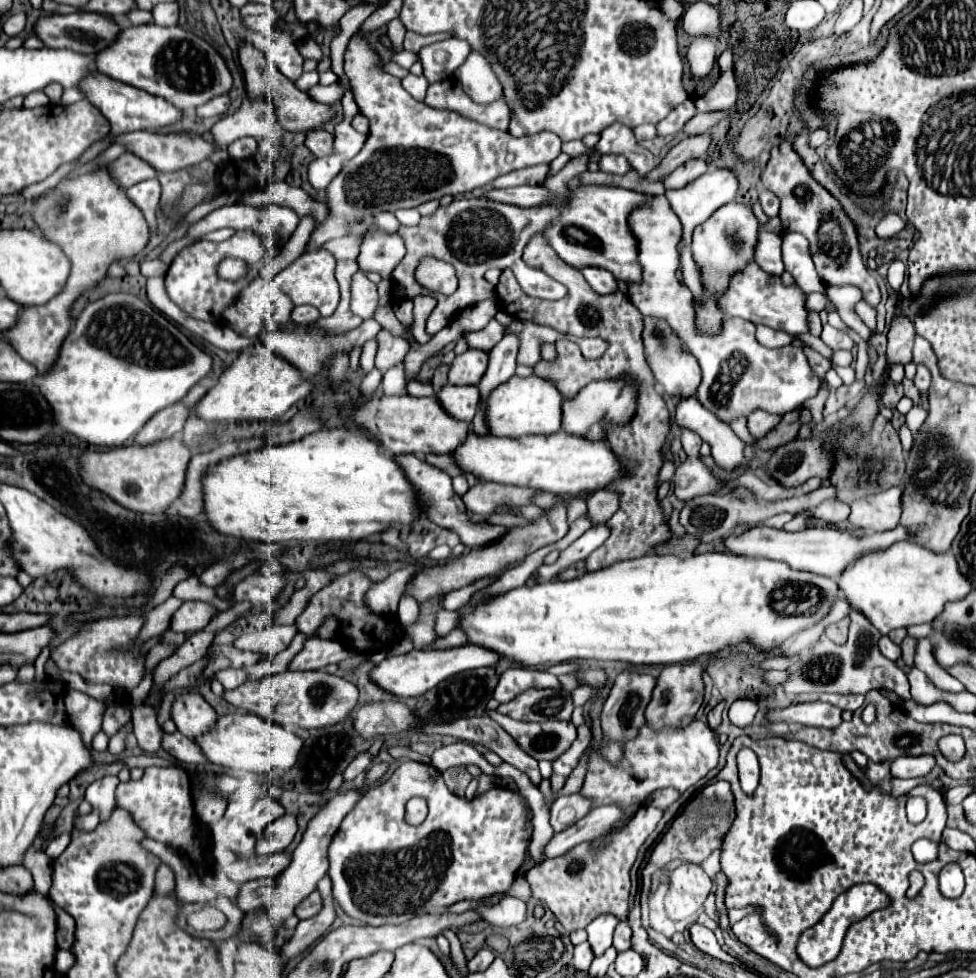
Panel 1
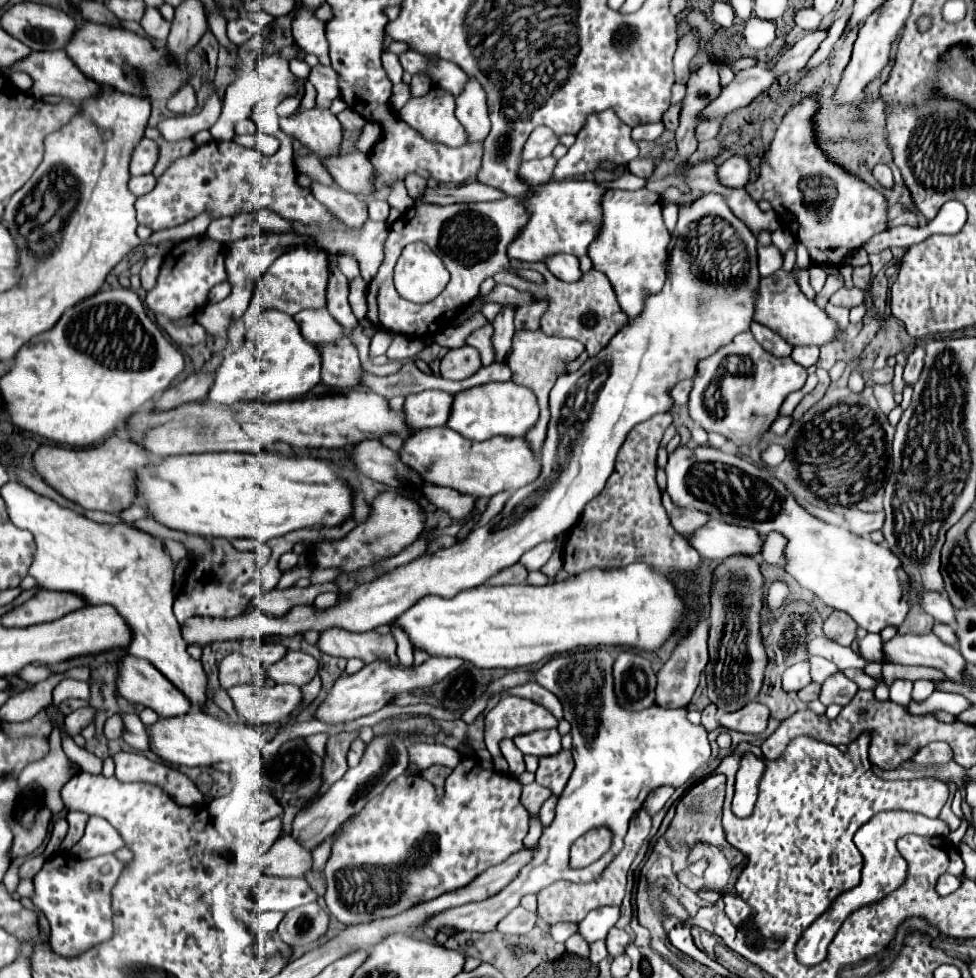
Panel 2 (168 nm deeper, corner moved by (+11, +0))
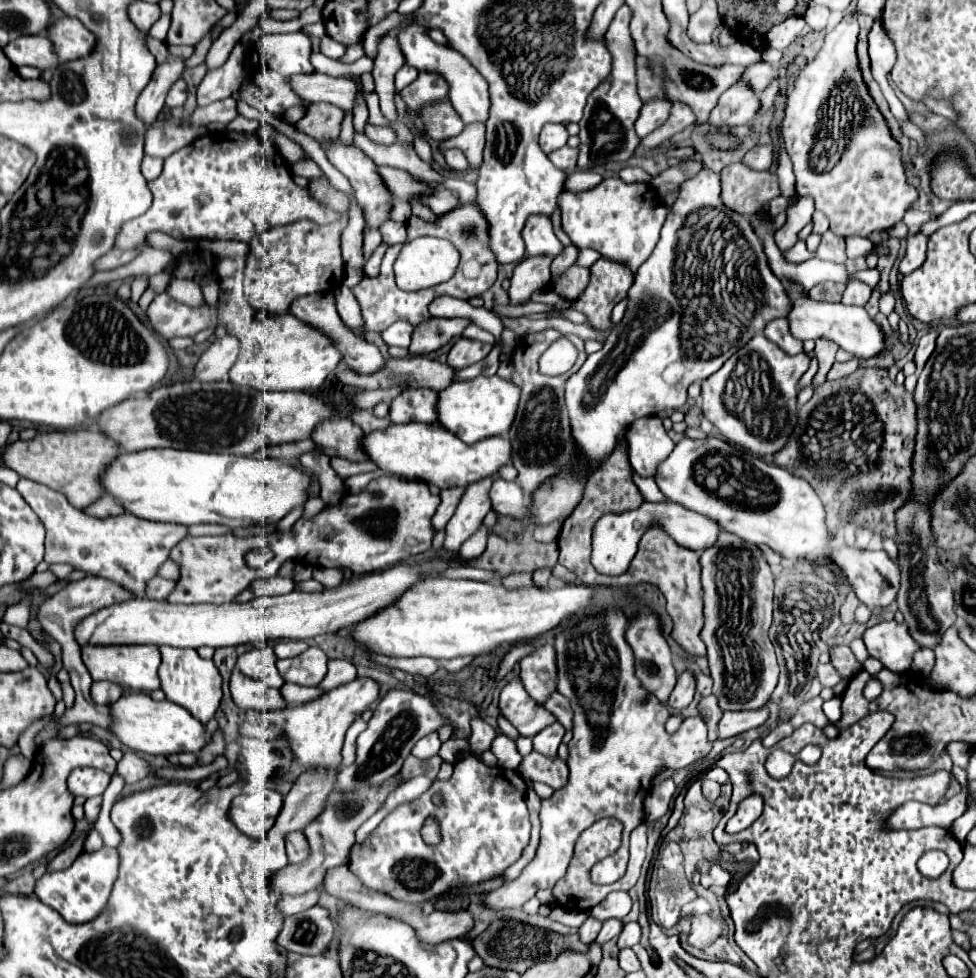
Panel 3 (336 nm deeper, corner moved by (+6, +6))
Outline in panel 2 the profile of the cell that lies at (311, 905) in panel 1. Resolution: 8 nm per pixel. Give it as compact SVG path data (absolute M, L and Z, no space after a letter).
M307 903L293 911L287 911L277 927L277 935L291 949L309 945L325 935L329 927L329 915L319 903Z

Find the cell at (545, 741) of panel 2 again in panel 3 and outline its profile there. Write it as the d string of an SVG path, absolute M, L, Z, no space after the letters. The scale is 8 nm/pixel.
M556 721L554 725L550 725L548 729L542 729L538 735L532 737L532 743L534 743L534 751L538 753L544 753L546 757L554 757L556 751L558 751L558 745L564 737L564 727Z

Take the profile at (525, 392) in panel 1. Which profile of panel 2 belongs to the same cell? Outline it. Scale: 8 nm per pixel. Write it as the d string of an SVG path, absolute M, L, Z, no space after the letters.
M505 381L505 383L477 385L467 391L459 391L451 403L447 427L463 435L465 439L485 441L497 435L523 437L529 431L529 427L535 425L535 419L539 419L539 407L533 391L513 381Z

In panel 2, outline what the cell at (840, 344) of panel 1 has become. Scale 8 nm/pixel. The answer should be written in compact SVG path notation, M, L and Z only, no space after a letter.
M827 305L827 309L829 309L829 315L833 317L833 319L837 319L839 321L839 325L843 327L843 331L847 329L847 325L849 325L849 309L847 307L837 307L837 305Z

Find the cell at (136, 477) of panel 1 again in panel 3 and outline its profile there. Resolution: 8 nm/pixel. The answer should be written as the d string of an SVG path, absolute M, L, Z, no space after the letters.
M76 429L76 431L38 433L30 441L14 441L2 455L2 459L4 465L14 469L20 477L44 483L50 489L66 495L70 505L74 505L76 509L84 509L92 505L92 501L102 497L104 493L104 487L100 485L102 473L120 453L122 453L120 445L116 445L116 441L112 441L102 431Z

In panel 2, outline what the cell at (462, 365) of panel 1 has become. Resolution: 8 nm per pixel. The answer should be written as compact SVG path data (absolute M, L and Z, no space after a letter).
M463 345L457 349L451 349L441 359L441 377L451 381L461 381L471 377L481 367L481 357L475 347Z

